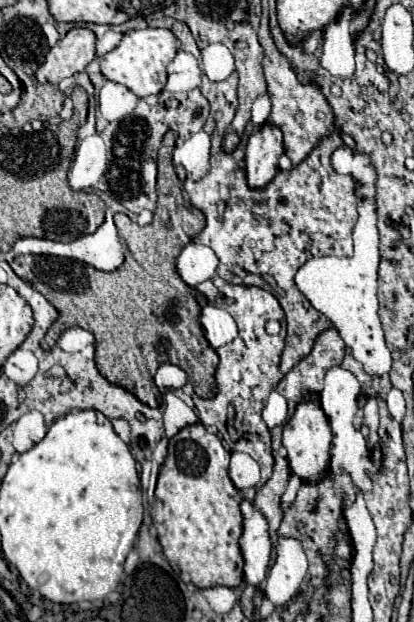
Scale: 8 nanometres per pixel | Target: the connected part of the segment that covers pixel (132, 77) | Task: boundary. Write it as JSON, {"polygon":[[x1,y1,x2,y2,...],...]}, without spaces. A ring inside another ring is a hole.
{"polygon":[[142,29,142,31,130,31,122,37,122,43,100,57,102,75,110,81,126,85,136,97,148,97,158,95,166,85,166,67,174,59,178,51,178,41,168,29]]}

